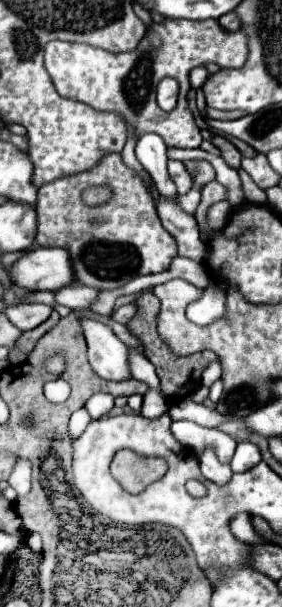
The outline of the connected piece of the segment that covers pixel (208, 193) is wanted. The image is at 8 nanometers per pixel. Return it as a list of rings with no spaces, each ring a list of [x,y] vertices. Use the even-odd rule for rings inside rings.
[[[216,180],[204,186],[204,190],[202,190],[202,202],[200,202],[198,212],[196,212],[196,220],[198,220],[198,226],[200,228],[208,230],[208,226],[206,226],[206,210],[208,210],[208,206],[212,206],[214,202],[220,202],[224,198],[226,198],[226,190]]]

